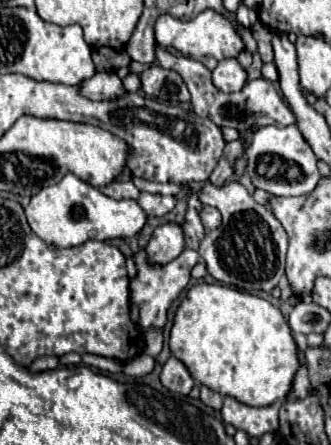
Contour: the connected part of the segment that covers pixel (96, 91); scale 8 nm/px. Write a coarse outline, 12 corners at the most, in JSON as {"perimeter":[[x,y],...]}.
{"perimeter":[[96,73],[78,85],[92,101],[124,95],[116,73]]}

